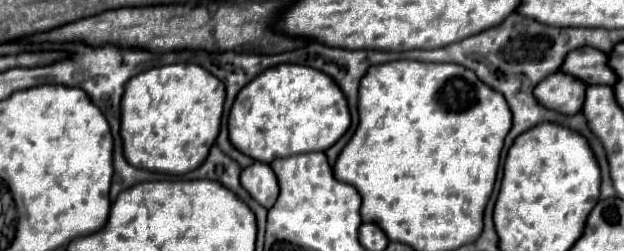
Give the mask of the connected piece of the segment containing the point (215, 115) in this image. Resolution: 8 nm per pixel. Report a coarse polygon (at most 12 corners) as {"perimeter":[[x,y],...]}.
{"perimeter":[[195,63],[125,85],[123,157],[183,175],[219,135],[225,85]]}

